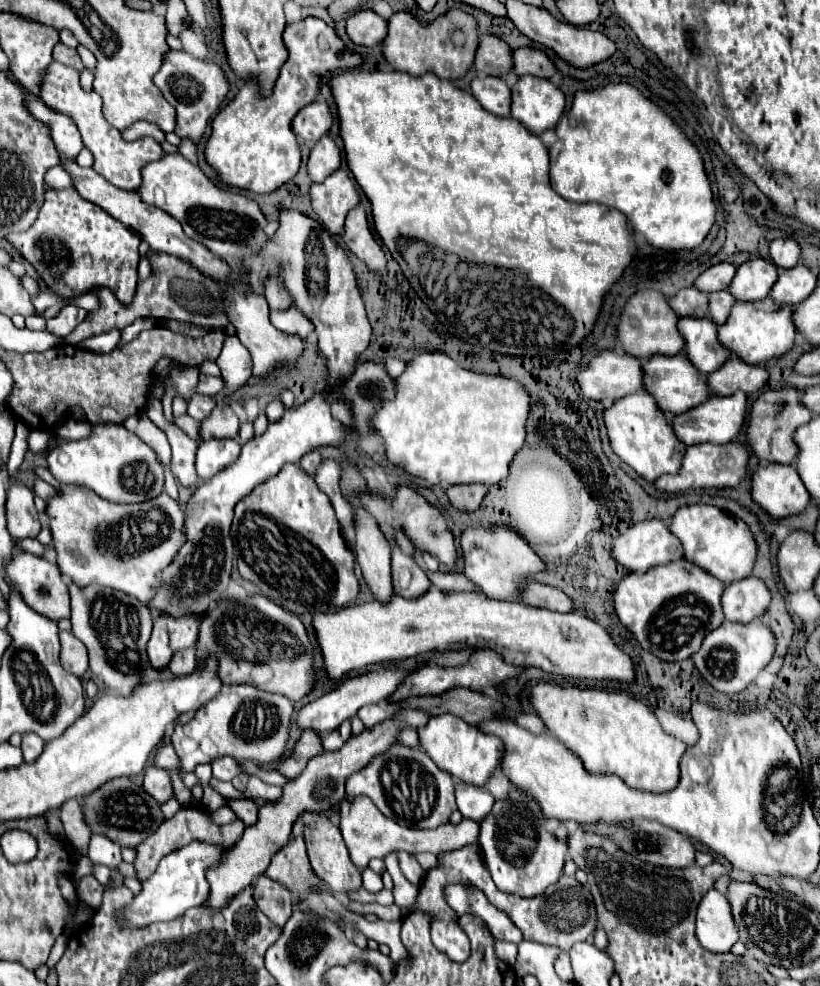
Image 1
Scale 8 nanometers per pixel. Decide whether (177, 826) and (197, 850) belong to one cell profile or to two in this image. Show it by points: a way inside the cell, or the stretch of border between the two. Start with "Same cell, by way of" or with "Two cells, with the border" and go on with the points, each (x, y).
Two cells, with the border (142, 881), (145, 881), (156, 872), (160, 861), (166, 855), (189, 845), (193, 840), (228, 844)

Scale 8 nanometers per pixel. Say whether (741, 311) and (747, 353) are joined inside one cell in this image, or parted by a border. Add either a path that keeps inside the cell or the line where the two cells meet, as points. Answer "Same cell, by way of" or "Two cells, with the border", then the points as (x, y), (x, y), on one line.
Same cell, by way of (744, 333)

